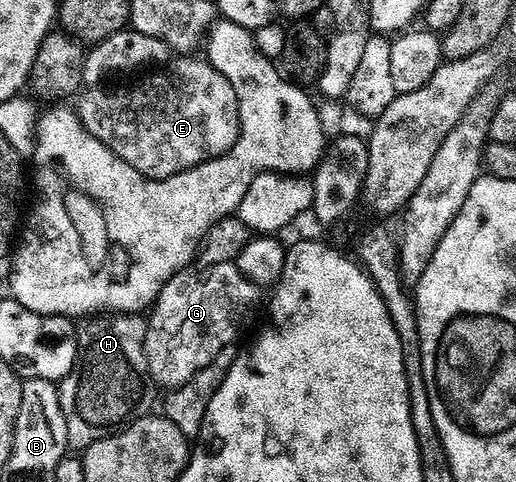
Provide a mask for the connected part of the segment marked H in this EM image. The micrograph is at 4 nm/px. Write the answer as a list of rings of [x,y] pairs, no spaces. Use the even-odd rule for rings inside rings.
[[[92,315],[76,325],[76,361],[58,382],[66,435],[73,450],[83,451],[105,437],[105,431],[115,431],[153,412],[158,389],[144,354],[147,330],[148,322],[140,315]]]

